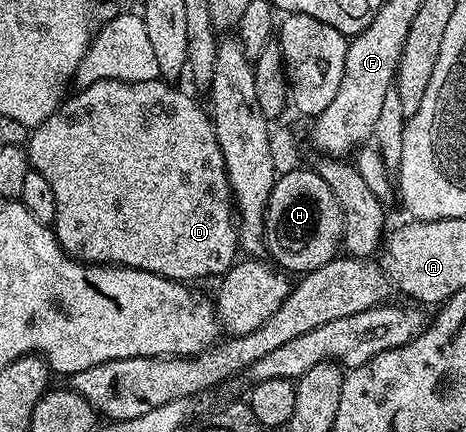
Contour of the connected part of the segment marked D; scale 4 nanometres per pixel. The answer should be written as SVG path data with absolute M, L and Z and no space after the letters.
M107 79L78 88L72 95L66 96L61 106L55 110L43 124L36 126L28 134L27 152L32 172L43 175L47 183L51 183L51 191L55 195L57 214L52 228L86 229L93 237L64 237L60 238L63 251L77 261L86 263L104 263L106 265L124 265L126 269L138 269L166 277L182 283L197 283L200 277L220 278L233 262L239 257L239 242L237 240L237 221L233 192L227 179L223 151L219 151L219 143L215 139L213 119L208 112L193 97L188 97L181 89L172 89L170 82L156 79L147 82L125 82Z

